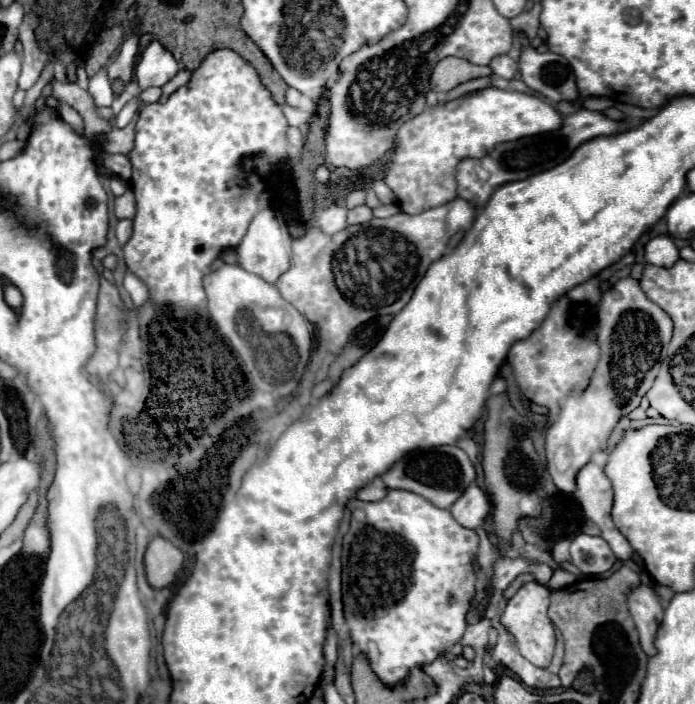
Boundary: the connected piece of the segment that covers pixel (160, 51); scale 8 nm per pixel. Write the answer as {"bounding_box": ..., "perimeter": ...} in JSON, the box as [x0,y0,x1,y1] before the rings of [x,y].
{"bounding_box":[135,40,179,90],"perimeter":[[[153,40],[143,52],[135,66],[135,80],[141,90],[151,86],[163,86],[179,72],[179,64],[173,54],[161,46],[159,40]]]}

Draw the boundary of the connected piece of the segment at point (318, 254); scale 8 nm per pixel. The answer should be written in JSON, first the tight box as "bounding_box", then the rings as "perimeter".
{"bounding_box":[275,198,475,356],"perimeter":[[[455,198],[415,216],[399,212],[389,218],[373,218],[367,224],[347,226],[337,234],[325,234],[321,228],[309,226],[301,238],[293,240],[291,268],[275,286],[289,304],[321,328],[319,334],[327,352],[339,356],[357,326],[379,312],[397,314],[403,310],[431,262],[443,256],[449,238],[459,230],[469,230],[473,220],[475,208],[467,200]]]}

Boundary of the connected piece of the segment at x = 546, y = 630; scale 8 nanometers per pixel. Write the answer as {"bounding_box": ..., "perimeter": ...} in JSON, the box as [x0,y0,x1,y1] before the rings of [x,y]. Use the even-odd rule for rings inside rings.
{"bounding_box":[501,582,555,668],"perimeter":[[[527,582],[521,586],[519,594],[515,594],[509,602],[507,608],[501,616],[503,626],[509,628],[509,632],[515,636],[519,652],[535,666],[539,668],[547,668],[551,664],[553,658],[553,650],[555,650],[555,628],[547,616],[547,608],[549,608],[549,588],[537,582]]]}

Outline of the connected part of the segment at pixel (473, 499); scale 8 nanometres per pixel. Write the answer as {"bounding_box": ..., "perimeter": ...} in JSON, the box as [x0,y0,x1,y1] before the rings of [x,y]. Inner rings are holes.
{"bounding_box":[449,486,491,528],"perimeter":[[[469,486],[463,496],[449,508],[453,518],[465,526],[465,528],[479,528],[483,524],[483,520],[487,518],[489,510],[491,510],[491,504],[489,504],[489,498],[487,494],[479,488],[479,486]]]}

